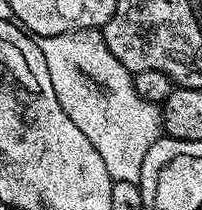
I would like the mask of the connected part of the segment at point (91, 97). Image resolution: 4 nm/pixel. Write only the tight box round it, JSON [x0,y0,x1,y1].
[42,28,162,184]

